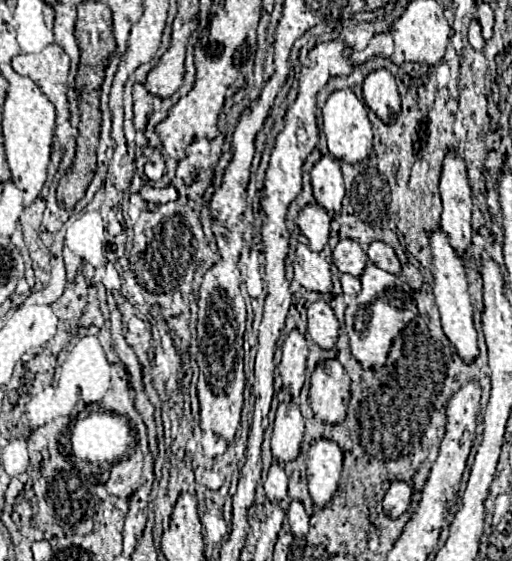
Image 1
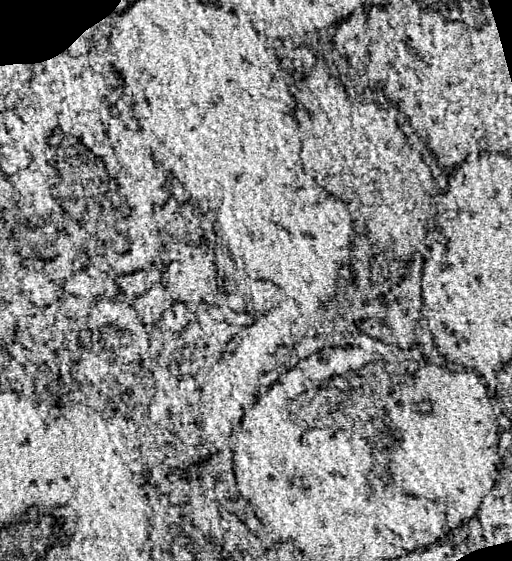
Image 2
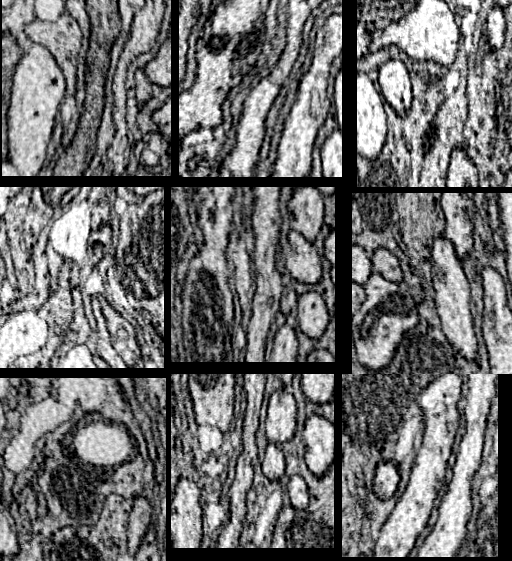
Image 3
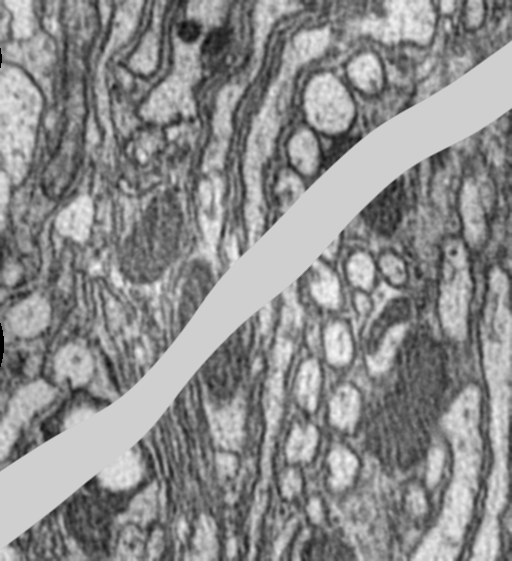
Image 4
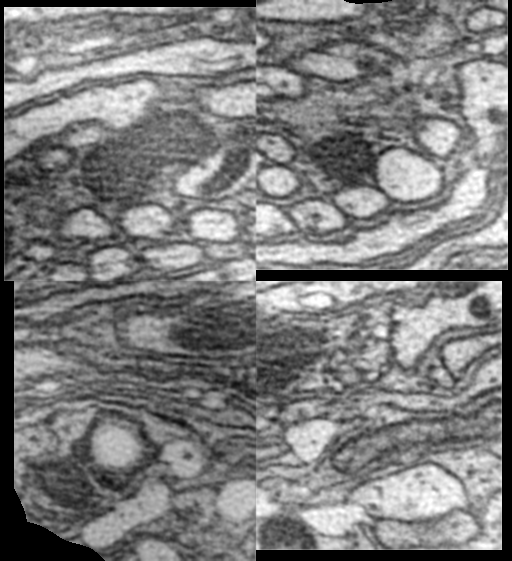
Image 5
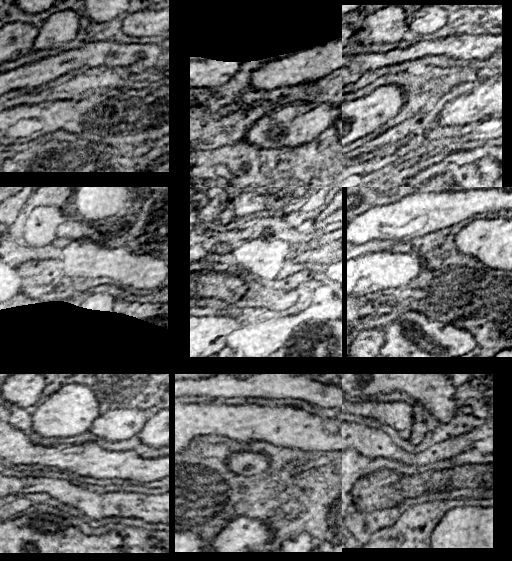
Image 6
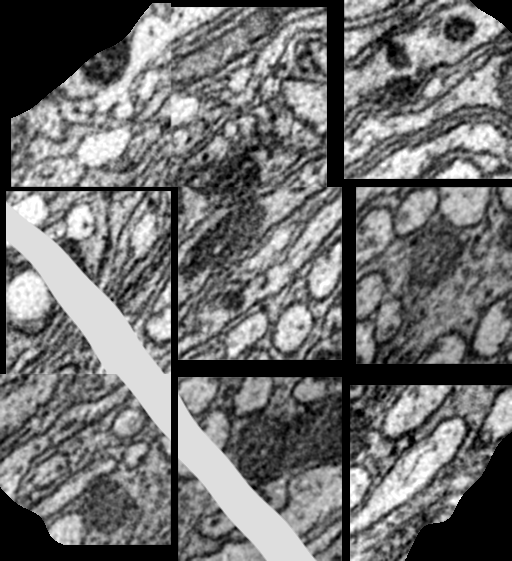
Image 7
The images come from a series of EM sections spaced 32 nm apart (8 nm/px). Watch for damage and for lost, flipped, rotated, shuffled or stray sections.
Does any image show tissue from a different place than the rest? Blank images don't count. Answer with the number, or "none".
2

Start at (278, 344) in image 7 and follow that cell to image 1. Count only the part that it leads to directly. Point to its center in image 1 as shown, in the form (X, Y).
(323, 326)

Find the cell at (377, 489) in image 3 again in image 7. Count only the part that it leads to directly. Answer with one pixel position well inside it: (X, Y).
(222, 525)

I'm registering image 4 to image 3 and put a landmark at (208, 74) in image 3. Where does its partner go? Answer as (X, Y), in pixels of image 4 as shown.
(183, 61)

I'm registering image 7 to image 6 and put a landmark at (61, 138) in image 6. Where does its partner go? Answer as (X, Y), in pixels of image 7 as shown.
(266, 188)

